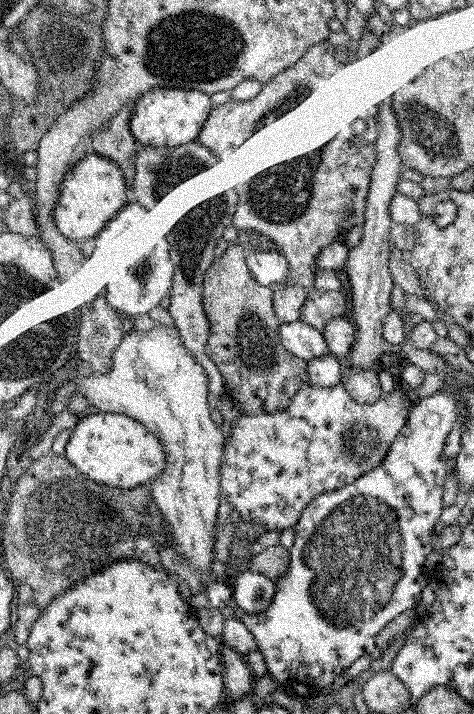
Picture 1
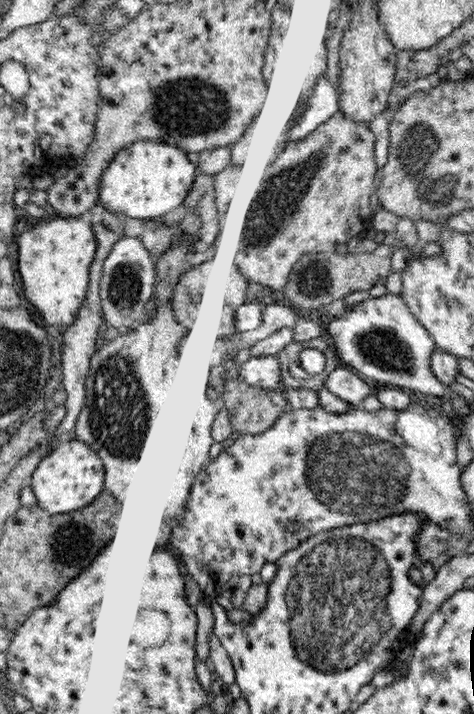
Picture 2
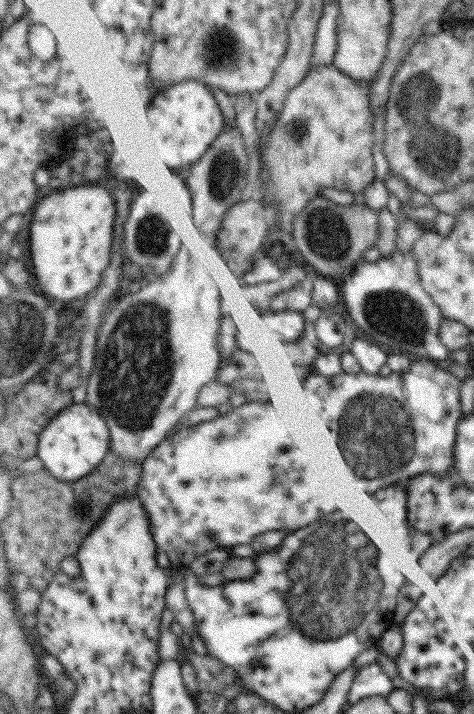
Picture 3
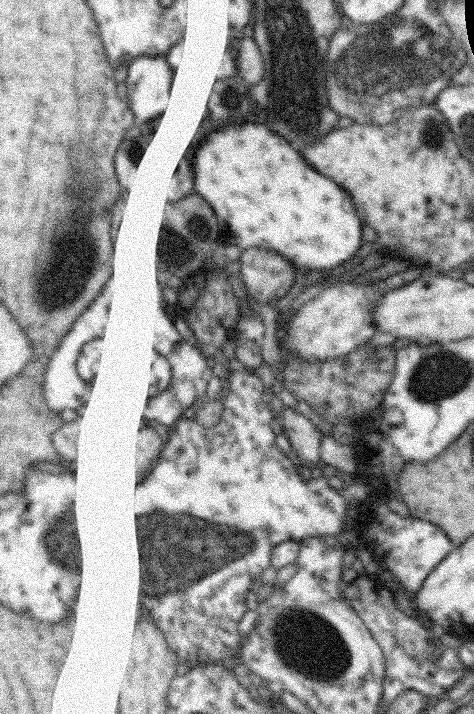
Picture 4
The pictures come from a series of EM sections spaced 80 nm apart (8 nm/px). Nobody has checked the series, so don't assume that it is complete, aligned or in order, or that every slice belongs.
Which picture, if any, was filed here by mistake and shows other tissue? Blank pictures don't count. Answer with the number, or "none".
4

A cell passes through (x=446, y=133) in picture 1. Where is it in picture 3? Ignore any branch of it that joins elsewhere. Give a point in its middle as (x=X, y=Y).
(x=456, y=92)

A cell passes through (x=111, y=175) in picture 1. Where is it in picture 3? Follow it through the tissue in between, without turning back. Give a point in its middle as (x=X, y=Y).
(x=70, y=243)

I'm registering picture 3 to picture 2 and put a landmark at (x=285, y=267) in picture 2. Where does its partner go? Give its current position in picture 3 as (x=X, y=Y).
(x=301, y=216)

